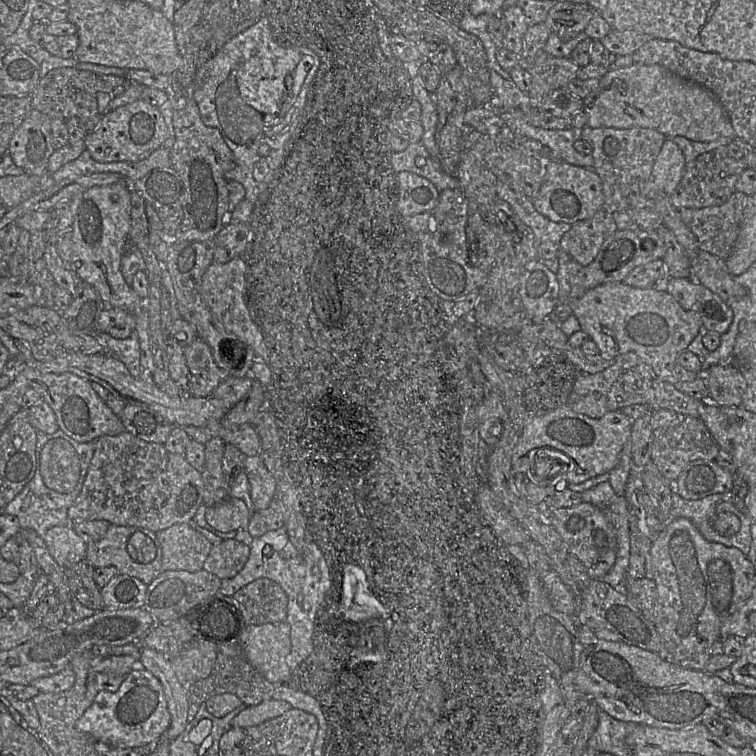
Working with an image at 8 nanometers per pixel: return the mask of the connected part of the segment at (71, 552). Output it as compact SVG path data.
M71 524L50 528L43 540L52 558L63 569L86 558L86 543L74 531Z

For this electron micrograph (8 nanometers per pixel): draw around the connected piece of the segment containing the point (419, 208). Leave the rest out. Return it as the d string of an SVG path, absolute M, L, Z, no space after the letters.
M400 172L397 183L397 210L402 217L424 213L438 204L440 192L426 178L412 172Z

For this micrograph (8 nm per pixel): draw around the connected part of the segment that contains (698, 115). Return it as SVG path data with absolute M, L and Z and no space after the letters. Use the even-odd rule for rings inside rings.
M633 63L628 67L610 69L600 78L597 88L583 99L583 111L587 115L587 126L591 128L629 129L643 127L654 129L666 137L683 136L697 142L735 137L735 131L725 109L709 89L681 78L658 64Z

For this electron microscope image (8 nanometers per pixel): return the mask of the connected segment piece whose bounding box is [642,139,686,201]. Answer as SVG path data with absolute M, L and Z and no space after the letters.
M666 139L649 178L642 183L642 193L649 201L658 195L671 195L683 176L685 165L681 149L671 139Z

